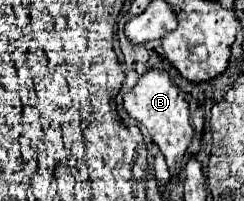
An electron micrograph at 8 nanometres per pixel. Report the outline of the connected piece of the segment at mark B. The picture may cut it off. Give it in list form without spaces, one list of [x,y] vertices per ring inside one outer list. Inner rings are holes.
[[[147,70],[139,78],[139,82],[135,84],[135,88],[123,96],[123,108],[125,108],[125,112],[133,120],[137,120],[141,126],[147,128],[151,140],[159,146],[161,154],[165,156],[167,166],[169,166],[169,172],[173,176],[179,174],[181,172],[181,166],[183,166],[185,152],[191,146],[191,140],[193,140],[195,130],[193,130],[191,120],[189,120],[189,108],[187,108],[185,96],[171,82],[169,74],[167,72],[161,72],[161,70]]]

